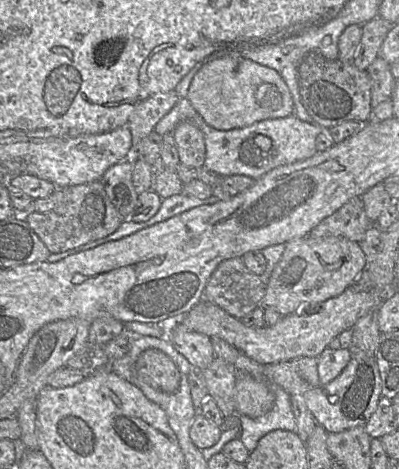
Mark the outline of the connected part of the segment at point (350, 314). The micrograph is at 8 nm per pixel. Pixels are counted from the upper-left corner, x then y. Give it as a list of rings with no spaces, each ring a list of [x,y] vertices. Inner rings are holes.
[[[347,288],[336,297],[330,298],[320,304],[312,305],[313,307],[320,306],[315,308],[316,310],[308,310],[306,313],[293,313],[282,316],[277,323],[272,326],[250,327],[244,325],[241,320],[231,316],[215,304],[202,299],[196,306],[180,318],[180,324],[191,331],[205,334],[210,338],[223,339],[241,353],[260,364],[270,364],[294,361],[300,357],[317,358],[333,338],[338,337],[343,331],[352,328],[360,317],[364,316],[378,305],[379,297],[373,289],[355,292]]]

